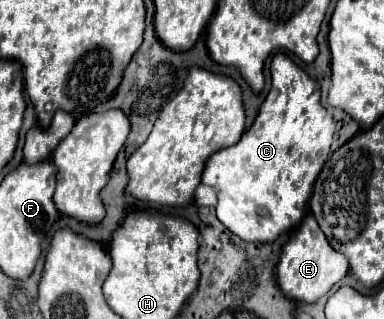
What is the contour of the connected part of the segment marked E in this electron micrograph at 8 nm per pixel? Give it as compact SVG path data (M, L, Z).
M309 214L303 218L295 236L281 250L281 258L277 264L277 282L285 296L299 302L317 302L347 272L349 272L349 262L345 260L345 256L341 256L331 248L317 220Z

